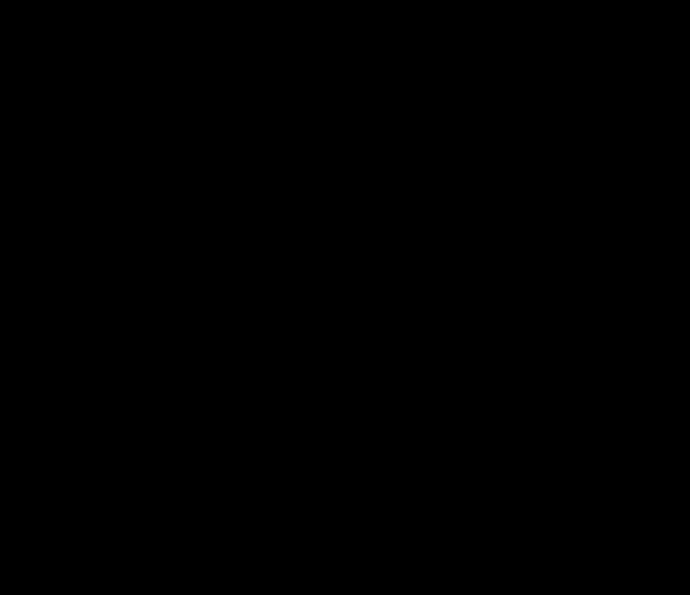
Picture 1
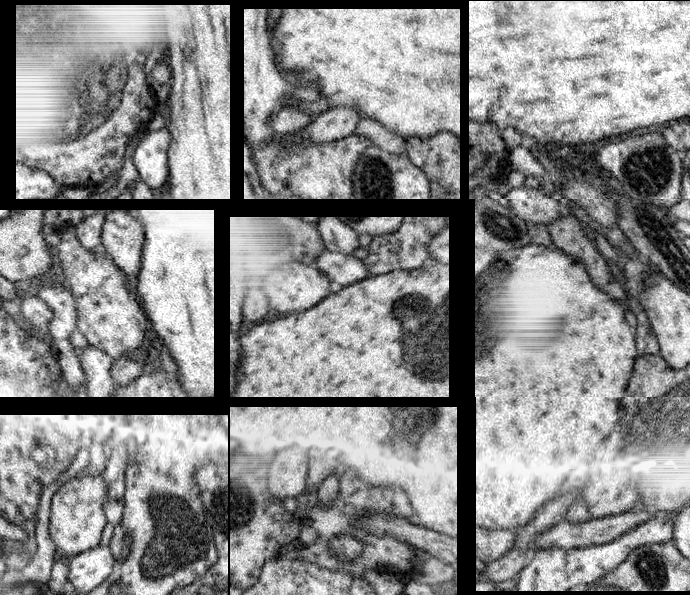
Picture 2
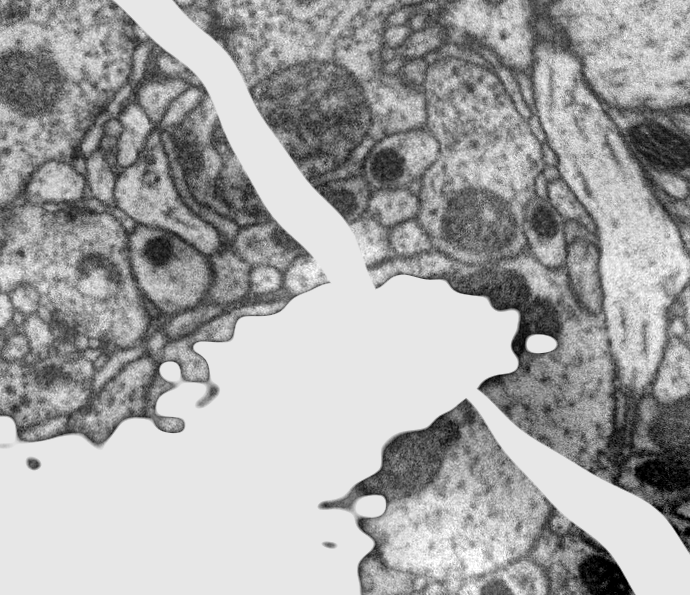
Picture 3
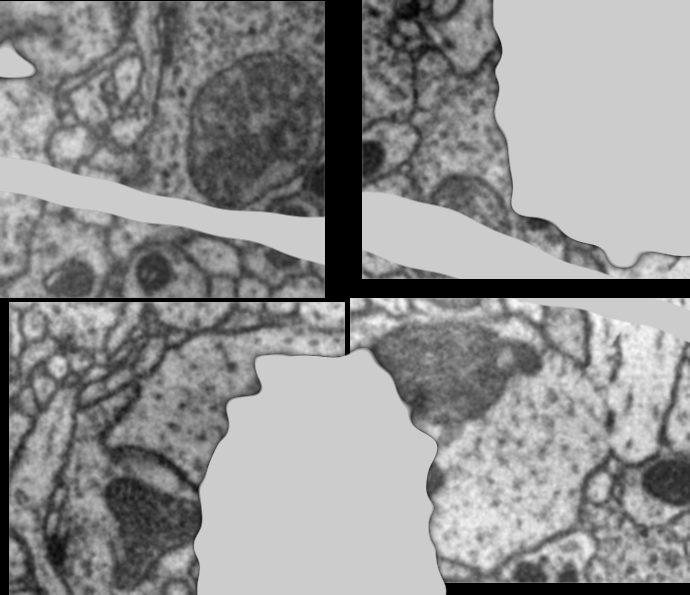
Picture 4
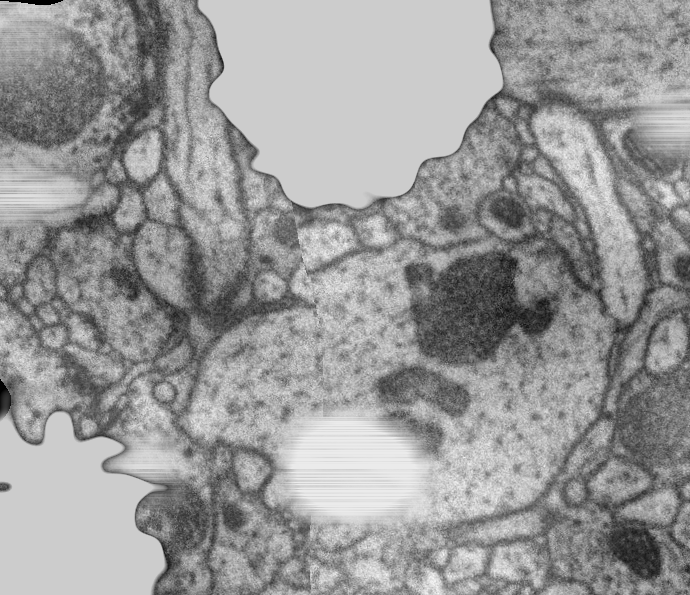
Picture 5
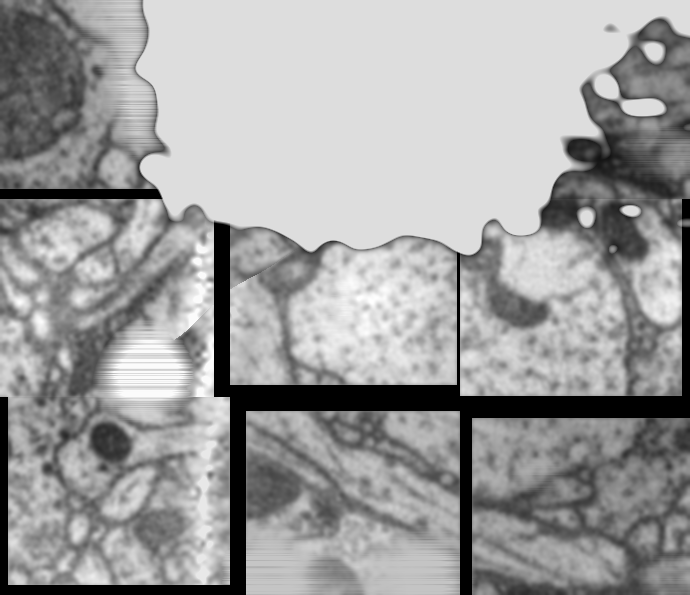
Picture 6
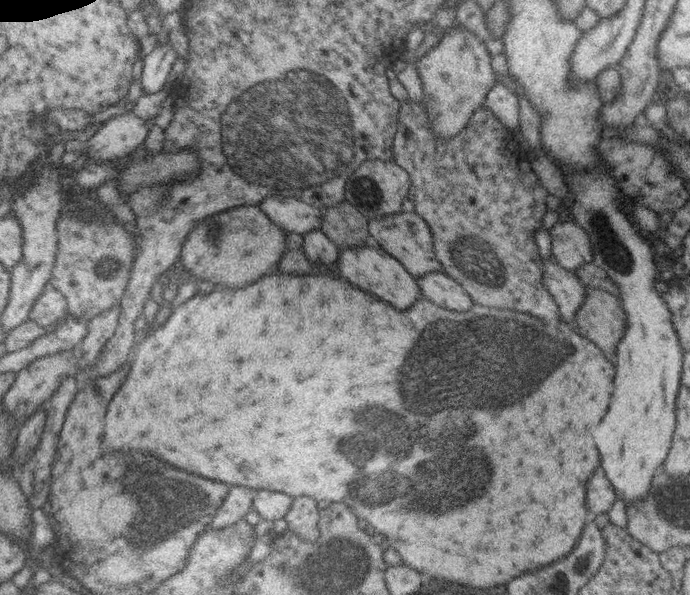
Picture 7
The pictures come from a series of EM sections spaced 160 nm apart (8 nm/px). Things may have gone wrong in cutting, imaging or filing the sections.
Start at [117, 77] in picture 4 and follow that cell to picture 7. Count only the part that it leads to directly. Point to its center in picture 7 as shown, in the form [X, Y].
[157, 66]

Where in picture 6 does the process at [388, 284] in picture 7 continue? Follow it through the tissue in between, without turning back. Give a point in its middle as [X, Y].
[256, 247]

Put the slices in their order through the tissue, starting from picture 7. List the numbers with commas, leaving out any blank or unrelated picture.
7, 4, 3, 5, 2, 6

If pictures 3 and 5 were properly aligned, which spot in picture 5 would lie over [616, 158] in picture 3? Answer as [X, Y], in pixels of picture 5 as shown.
[601, 154]

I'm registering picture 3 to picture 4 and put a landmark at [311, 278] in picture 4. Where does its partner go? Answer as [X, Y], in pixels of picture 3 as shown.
[373, 226]

